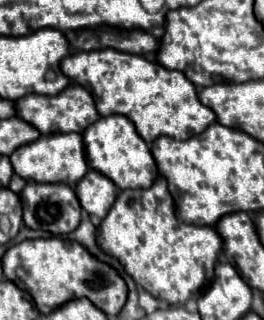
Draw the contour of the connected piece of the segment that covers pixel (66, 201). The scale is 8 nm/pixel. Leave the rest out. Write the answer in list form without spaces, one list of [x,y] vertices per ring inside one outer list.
[[[27,184],[21,192],[23,220],[33,230],[69,234],[81,222],[81,204],[67,184]]]

